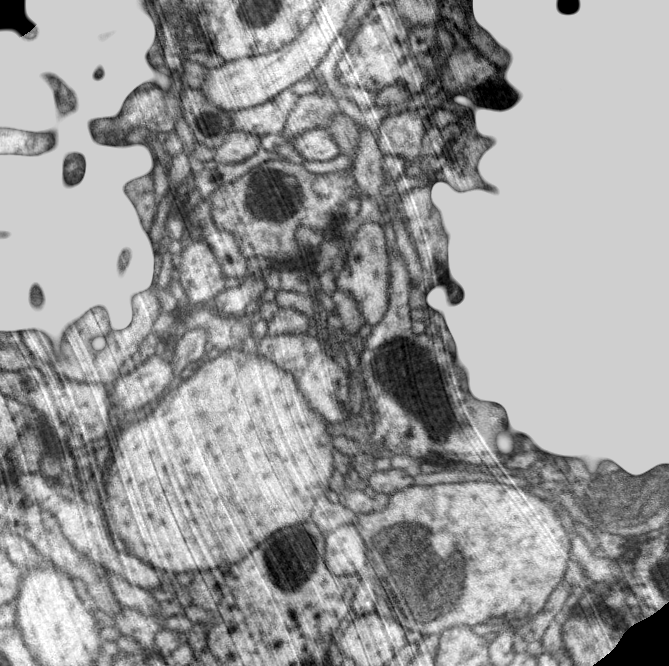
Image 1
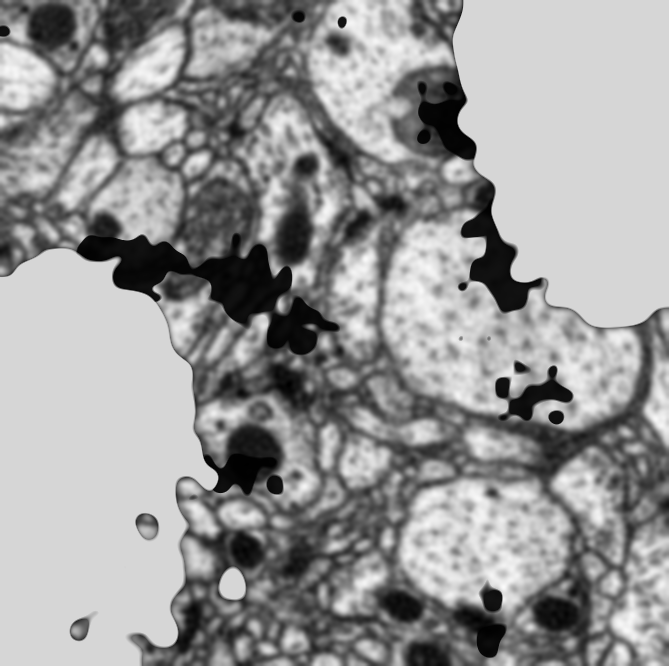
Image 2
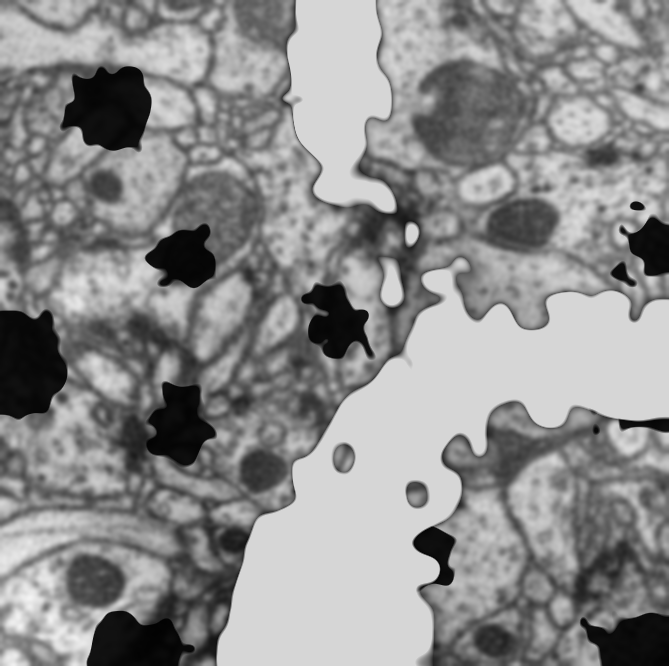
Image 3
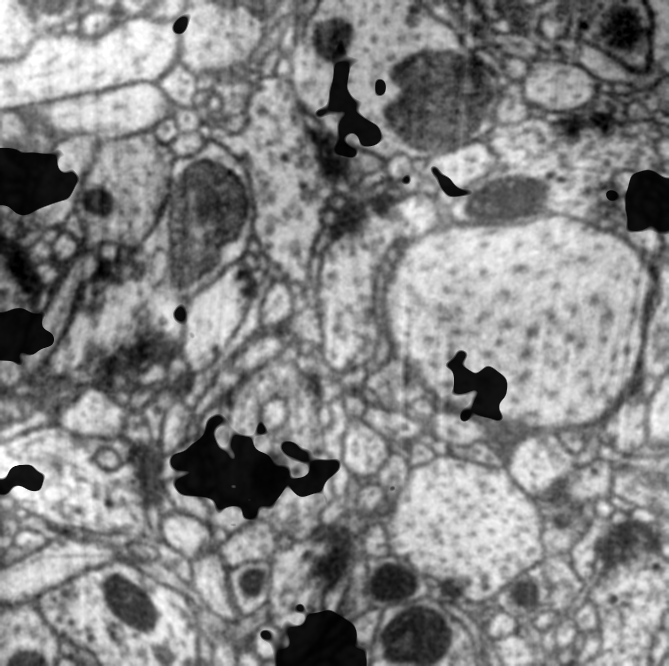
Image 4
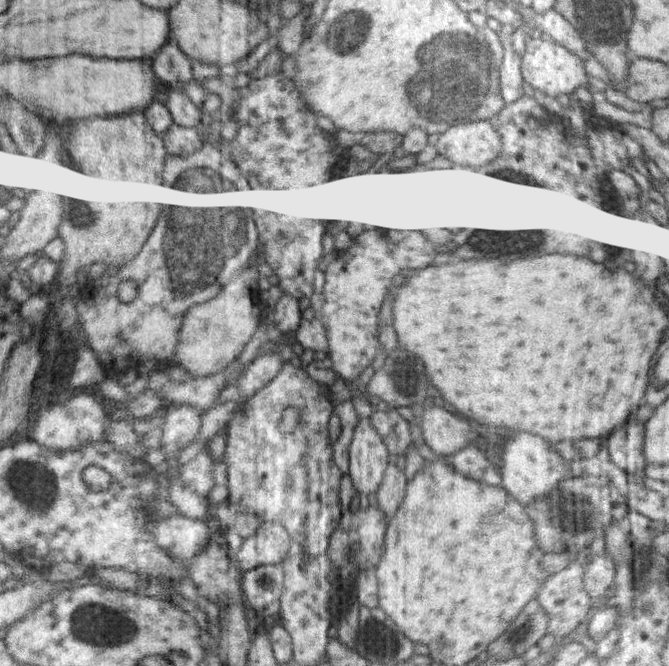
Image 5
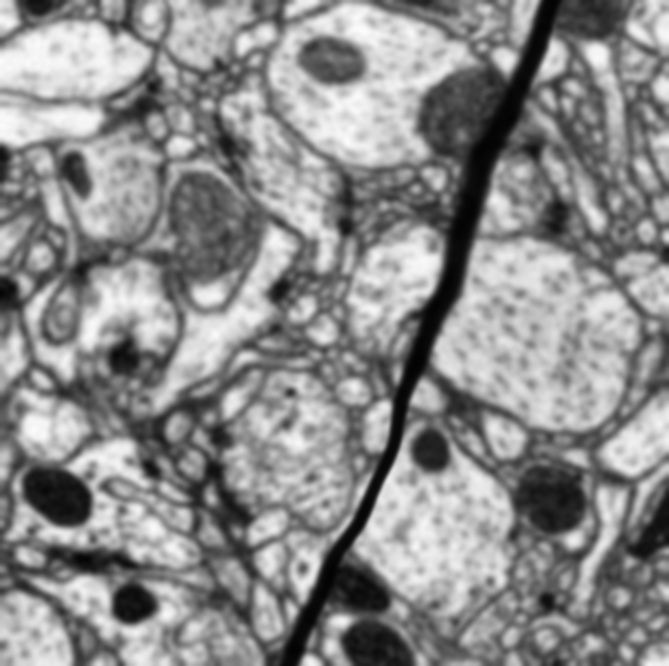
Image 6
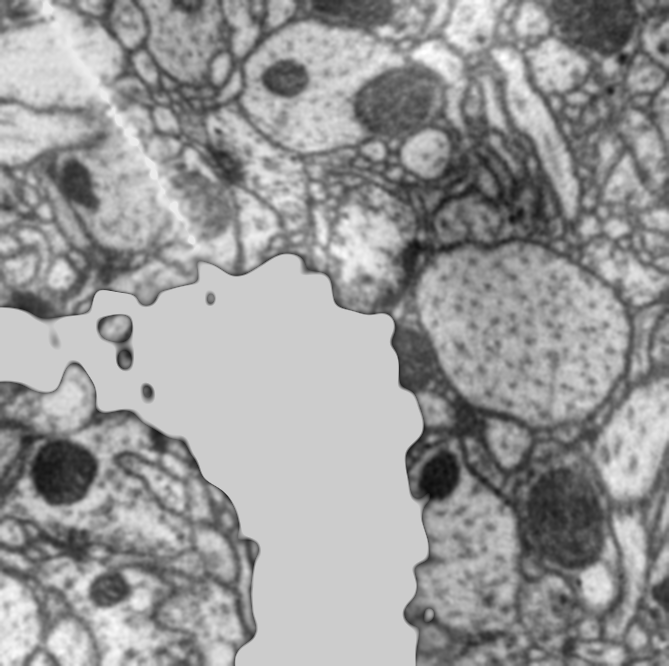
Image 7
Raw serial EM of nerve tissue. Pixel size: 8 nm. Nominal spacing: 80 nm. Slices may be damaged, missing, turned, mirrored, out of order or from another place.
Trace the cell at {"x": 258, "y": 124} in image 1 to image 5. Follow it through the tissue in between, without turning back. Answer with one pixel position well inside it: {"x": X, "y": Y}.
{"x": 181, "y": 537}

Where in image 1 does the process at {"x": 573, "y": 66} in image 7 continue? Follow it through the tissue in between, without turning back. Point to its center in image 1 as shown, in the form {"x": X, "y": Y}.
{"x": 370, "y": 641}

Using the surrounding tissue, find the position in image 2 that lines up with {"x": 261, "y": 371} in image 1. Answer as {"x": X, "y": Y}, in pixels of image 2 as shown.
{"x": 390, "y": 344}

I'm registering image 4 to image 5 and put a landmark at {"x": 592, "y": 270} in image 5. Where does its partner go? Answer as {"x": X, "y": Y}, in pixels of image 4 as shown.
{"x": 577, "y": 230}

